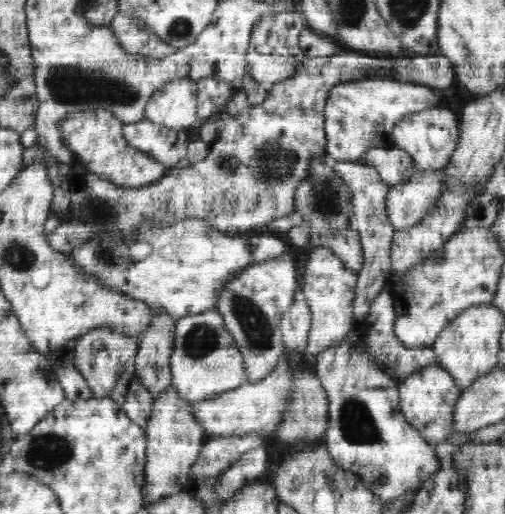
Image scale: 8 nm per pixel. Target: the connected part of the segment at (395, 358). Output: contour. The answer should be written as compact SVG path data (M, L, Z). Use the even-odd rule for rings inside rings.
M388 284L378 292L378 295L371 303L369 317L366 322L369 328L366 339L366 354L370 354L378 365L399 387L408 377L421 373L422 369L429 367L430 364L435 363L436 355L434 349L429 347L421 347L420 349L408 349L404 346L396 334L394 334L394 321L396 321L396 310L394 310L394 301L392 301L392 291L394 287Z

